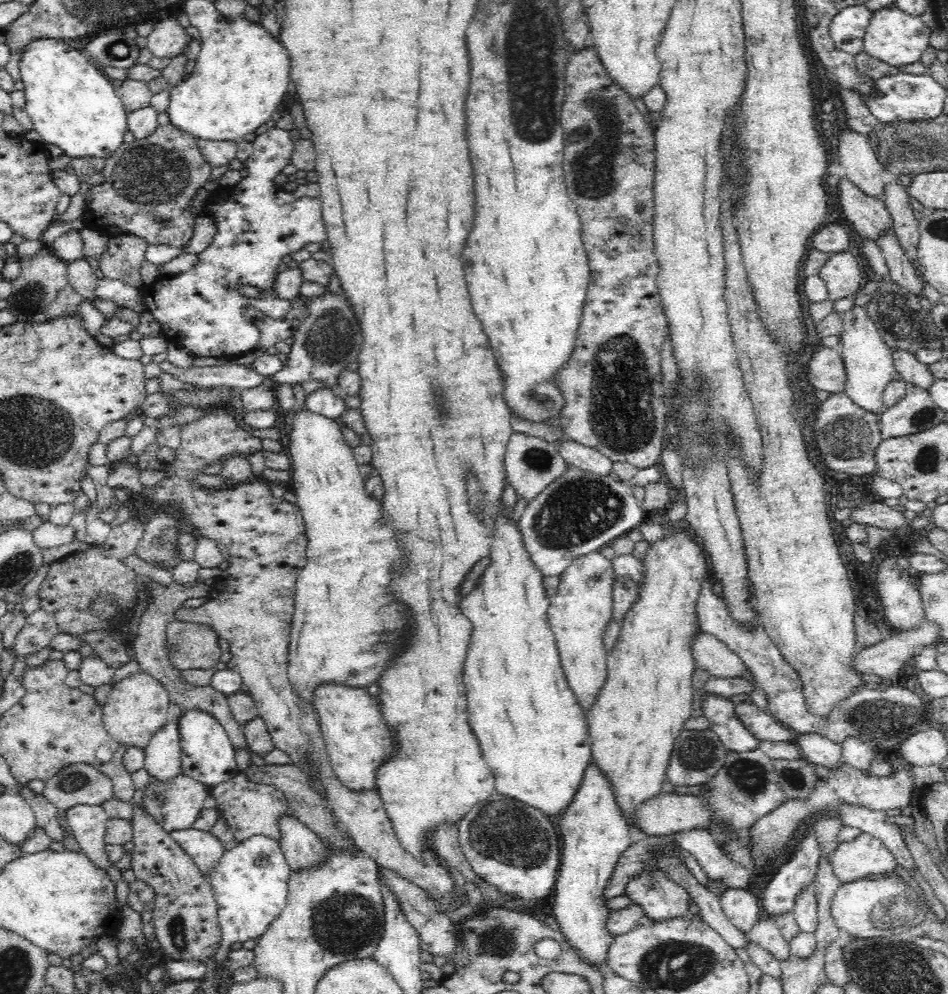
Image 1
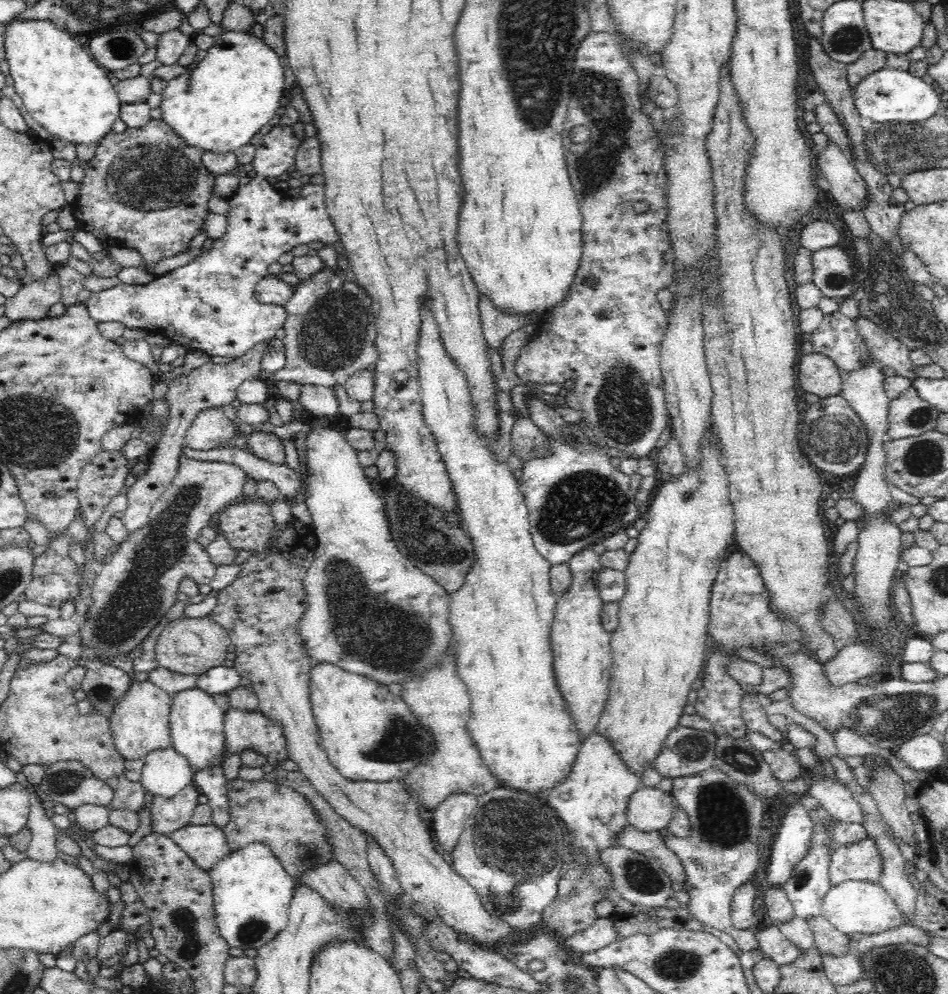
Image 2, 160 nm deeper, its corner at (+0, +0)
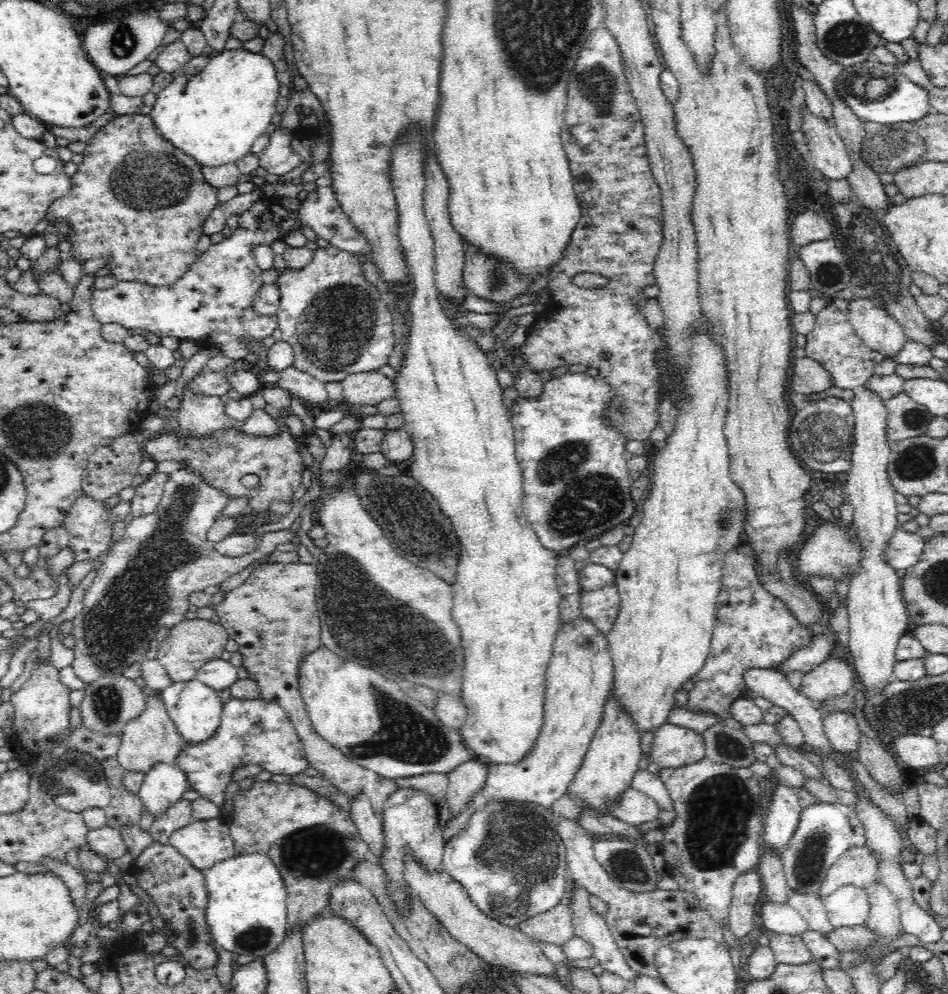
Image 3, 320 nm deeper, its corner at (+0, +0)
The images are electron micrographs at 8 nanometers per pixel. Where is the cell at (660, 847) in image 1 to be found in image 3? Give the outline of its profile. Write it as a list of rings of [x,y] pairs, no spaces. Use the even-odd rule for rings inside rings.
[[[568,876],[562,900],[548,912],[540,912],[528,920],[523,920],[516,928],[538,943],[542,941],[558,946],[566,944],[575,936],[569,907],[574,887],[574,880]]]

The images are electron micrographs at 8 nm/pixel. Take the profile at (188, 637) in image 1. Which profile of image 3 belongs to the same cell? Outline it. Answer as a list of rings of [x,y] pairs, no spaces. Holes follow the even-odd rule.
[[[197,618],[185,619],[176,624],[163,641],[158,642],[158,662],[162,663],[174,683],[192,680],[205,662],[224,657],[224,654],[226,654],[225,644],[229,639],[227,632],[220,623],[216,624]]]

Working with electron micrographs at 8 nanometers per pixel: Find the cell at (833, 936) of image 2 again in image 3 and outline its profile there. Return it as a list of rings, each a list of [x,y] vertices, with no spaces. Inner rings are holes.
[[[789,890],[787,903],[807,920],[807,928],[820,934],[829,933],[834,926],[823,907],[822,898],[816,893]]]

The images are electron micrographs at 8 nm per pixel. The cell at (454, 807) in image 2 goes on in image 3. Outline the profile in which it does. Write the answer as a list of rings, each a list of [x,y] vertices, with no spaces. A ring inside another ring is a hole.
[[[473,758],[447,773],[449,780],[445,798],[451,810],[450,817],[465,811],[470,797],[484,786],[487,767],[477,758]]]

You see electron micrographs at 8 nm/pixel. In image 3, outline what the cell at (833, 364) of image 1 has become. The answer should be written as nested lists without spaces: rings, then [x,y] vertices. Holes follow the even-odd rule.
[[[795,357],[791,365],[790,388],[796,394],[810,395],[833,386],[832,376],[818,361]]]

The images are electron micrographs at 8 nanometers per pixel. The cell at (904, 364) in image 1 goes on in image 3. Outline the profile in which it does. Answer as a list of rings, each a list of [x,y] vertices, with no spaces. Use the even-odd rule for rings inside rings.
[[[869,297],[853,298],[848,303],[847,315],[856,334],[883,358],[896,358],[907,341],[904,329],[882,305]]]

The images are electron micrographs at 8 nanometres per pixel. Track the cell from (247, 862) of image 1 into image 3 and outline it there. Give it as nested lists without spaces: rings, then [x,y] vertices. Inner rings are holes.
[[[265,853],[236,854],[228,860],[218,861],[202,871],[208,895],[205,915],[209,931],[216,944],[222,946],[224,950],[234,953],[234,956],[248,954],[248,956],[263,959],[267,953],[274,952],[285,938],[286,918],[289,913],[284,879],[270,857]]]

